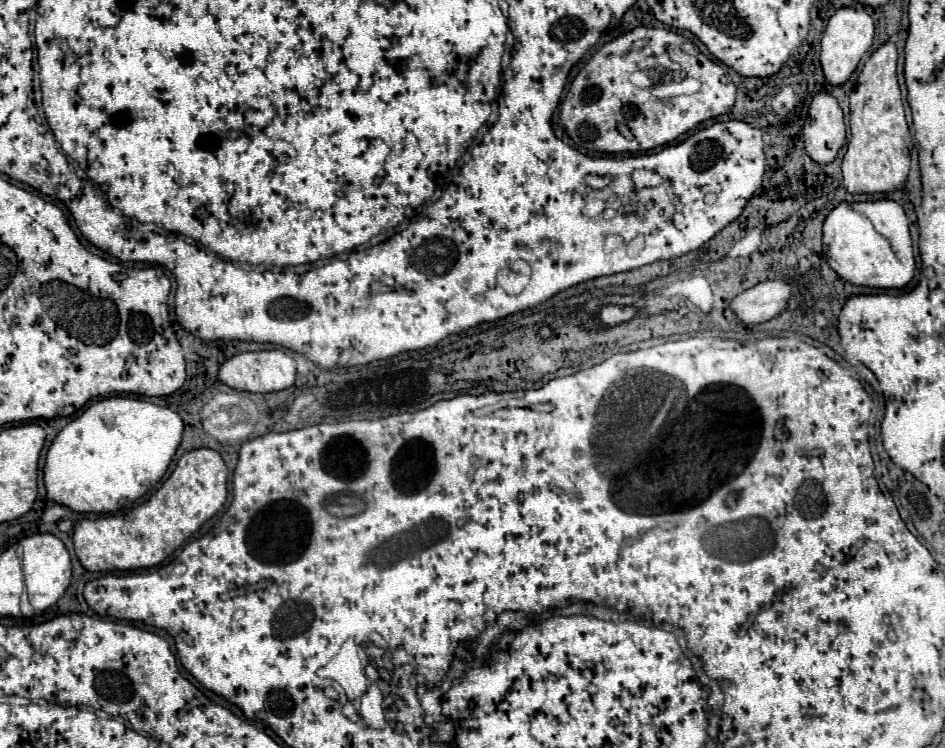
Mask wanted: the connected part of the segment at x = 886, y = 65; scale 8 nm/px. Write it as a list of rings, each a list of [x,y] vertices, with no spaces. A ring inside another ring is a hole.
[[[892,41],[880,45],[864,63],[858,85],[850,93],[850,141],[842,161],[842,179],[850,193],[888,193],[900,189],[908,177],[912,135],[896,79],[896,61],[896,45]]]

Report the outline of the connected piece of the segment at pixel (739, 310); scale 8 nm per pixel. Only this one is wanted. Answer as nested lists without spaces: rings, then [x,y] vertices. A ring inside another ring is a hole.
[[[764,281],[730,301],[730,309],[744,323],[764,323],[784,311],[790,289],[782,281]]]

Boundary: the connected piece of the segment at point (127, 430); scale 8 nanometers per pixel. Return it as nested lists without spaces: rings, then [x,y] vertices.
[[[108,397],[108,399],[100,399],[96,403],[92,403],[82,415],[78,415],[76,419],[72,419],[52,441],[48,453],[46,453],[46,463],[44,463],[44,487],[46,487],[46,497],[58,505],[64,505],[76,513],[116,513],[122,509],[130,509],[142,495],[146,495],[150,489],[156,487],[156,483],[162,479],[162,475],[166,473],[178,445],[182,439],[182,419],[178,413],[174,413],[168,407],[160,407],[148,401],[140,401],[140,399],[132,399],[132,397]]]

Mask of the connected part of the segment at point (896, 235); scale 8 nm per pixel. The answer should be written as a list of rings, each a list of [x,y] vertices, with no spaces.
[[[892,199],[862,201],[862,203],[838,203],[824,221],[824,247],[828,255],[828,265],[846,281],[876,289],[900,289],[914,277],[914,251],[910,237],[910,221],[904,209]]]

